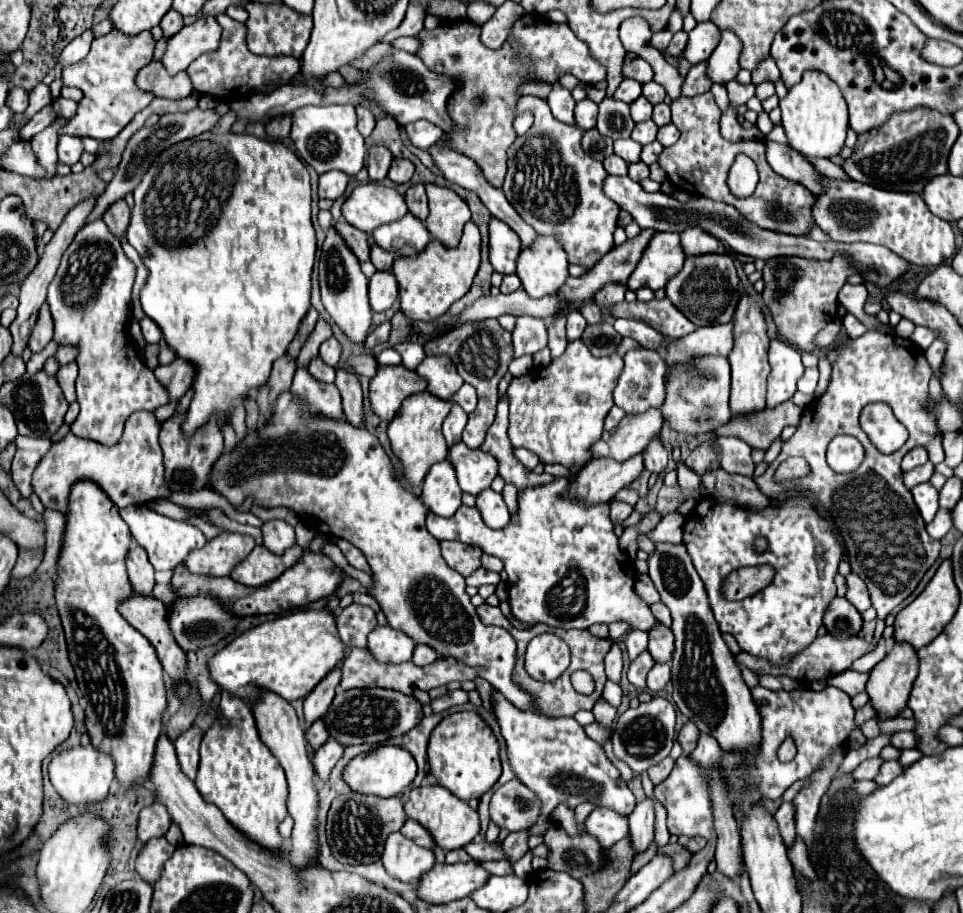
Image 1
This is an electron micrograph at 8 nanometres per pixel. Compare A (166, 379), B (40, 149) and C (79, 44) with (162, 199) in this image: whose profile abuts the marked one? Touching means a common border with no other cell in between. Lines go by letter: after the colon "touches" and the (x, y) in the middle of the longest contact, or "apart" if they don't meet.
A: touches (194, 367)
B: apart
C: apart

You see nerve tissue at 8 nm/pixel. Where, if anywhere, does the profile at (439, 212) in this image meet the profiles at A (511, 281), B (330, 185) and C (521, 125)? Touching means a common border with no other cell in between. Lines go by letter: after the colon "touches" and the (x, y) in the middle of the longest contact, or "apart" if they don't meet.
A: apart
B: apart
C: apart

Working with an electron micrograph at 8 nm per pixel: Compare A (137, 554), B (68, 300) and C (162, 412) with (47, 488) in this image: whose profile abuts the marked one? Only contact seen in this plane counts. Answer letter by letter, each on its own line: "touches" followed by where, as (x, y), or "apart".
A: apart
B: touches (118, 438)
C: touches (156, 418)

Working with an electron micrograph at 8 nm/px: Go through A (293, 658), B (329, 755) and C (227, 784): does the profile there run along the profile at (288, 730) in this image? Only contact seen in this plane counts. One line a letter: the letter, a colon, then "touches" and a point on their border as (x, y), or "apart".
A: touches (274, 693)
B: touches (314, 769)
C: touches (272, 755)

